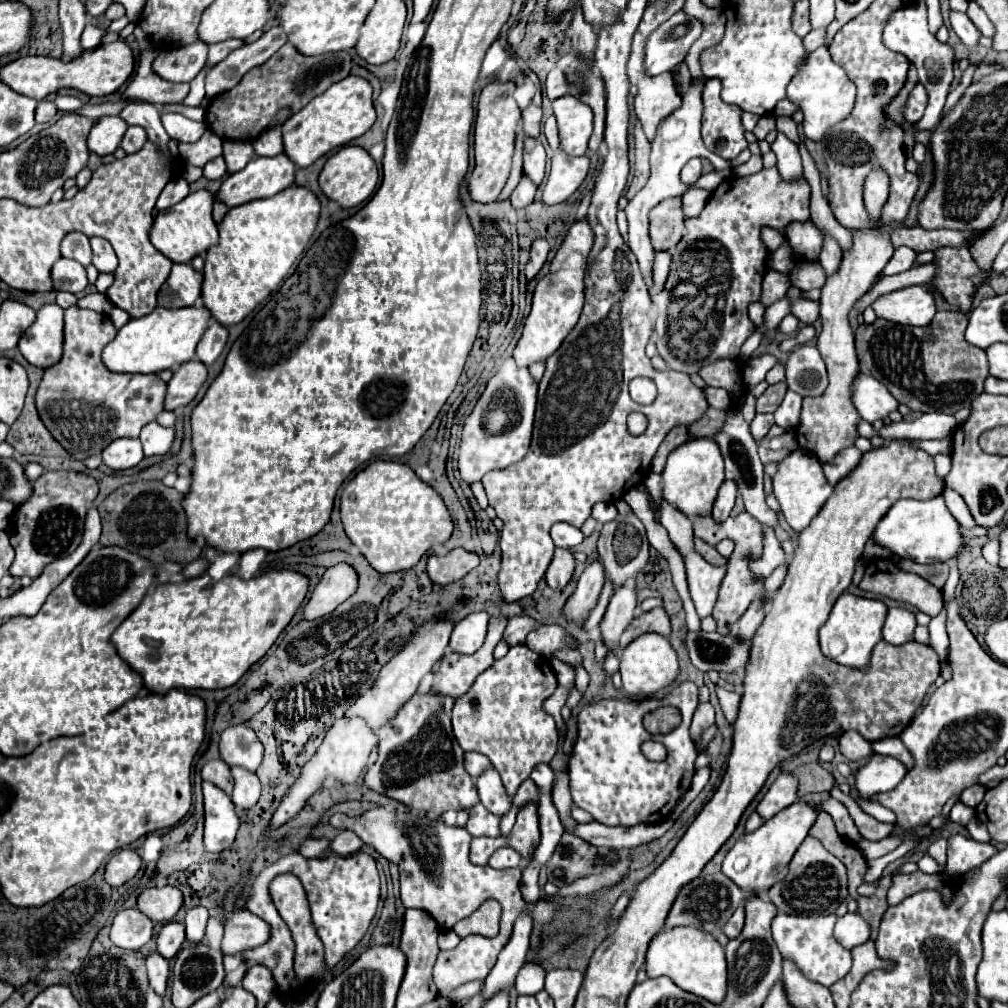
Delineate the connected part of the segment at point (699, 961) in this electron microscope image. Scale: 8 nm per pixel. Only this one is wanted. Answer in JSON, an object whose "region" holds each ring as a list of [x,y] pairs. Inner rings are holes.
{"region":[[[681,926],[675,930],[661,930],[649,944],[645,970],[649,978],[669,976],[681,990],[701,996],[709,1002],[721,1004],[727,996],[727,962],[725,950],[715,940],[715,936],[695,930],[691,926]]]}

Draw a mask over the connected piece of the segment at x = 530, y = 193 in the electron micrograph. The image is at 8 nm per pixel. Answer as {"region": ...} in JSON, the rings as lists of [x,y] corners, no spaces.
{"region":[[[523,176],[521,178],[521,182],[519,182],[519,186],[513,190],[513,194],[511,194],[511,206],[515,208],[515,210],[523,210],[523,208],[527,208],[529,204],[533,204],[533,198],[535,198],[535,184],[527,178],[527,176]]]}

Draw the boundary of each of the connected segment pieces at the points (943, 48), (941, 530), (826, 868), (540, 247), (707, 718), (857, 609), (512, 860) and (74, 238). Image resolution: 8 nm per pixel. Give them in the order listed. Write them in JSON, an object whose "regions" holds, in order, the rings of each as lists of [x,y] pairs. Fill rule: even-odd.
{"regions":[[[[919,2],[913,8],[903,8],[897,10],[891,16],[891,22],[887,24],[885,32],[883,32],[883,42],[887,48],[901,52],[903,56],[907,56],[919,72],[919,82],[923,82],[927,94],[929,94],[929,106],[927,106],[927,114],[919,120],[919,126],[925,130],[931,130],[937,126],[943,104],[947,100],[951,82],[953,82],[953,66],[955,66],[955,50],[947,44],[947,42],[939,42],[927,28],[927,12],[923,2]]],[[[943,494],[925,502],[911,502],[911,500],[895,502],[891,510],[883,516],[883,520],[877,524],[875,540],[881,546],[889,548],[893,554],[901,558],[911,558],[921,564],[947,562],[963,554],[965,550],[965,538],[961,534],[961,526],[949,512]]],[[[807,836],[789,864],[789,874],[781,882],[771,886],[767,890],[767,896],[783,914],[811,916],[819,914],[819,908],[839,908],[849,896],[847,870],[843,862],[827,852],[817,838]]],[[[535,240],[531,246],[531,260],[525,266],[525,276],[527,280],[533,280],[539,270],[543,268],[543,264],[547,262],[547,254],[549,254],[549,244],[547,240]]],[[[709,702],[698,704],[691,722],[691,738],[695,742],[697,754],[701,752],[701,734],[715,724],[715,718],[715,710]]],[[[843,592],[835,602],[829,620],[819,630],[819,642],[821,642],[823,654],[835,660],[837,664],[865,670],[869,666],[875,644],[883,640],[881,628],[885,624],[885,616],[887,616],[887,606],[881,600],[861,598],[861,596]]],[[[499,848],[495,850],[495,854],[489,858],[489,864],[493,868],[517,868],[521,866],[521,860],[519,860],[519,854],[509,850],[509,848]]],[[[69,232],[61,242],[61,256],[81,262],[83,266],[91,264],[91,246],[89,238],[81,232]]]]}

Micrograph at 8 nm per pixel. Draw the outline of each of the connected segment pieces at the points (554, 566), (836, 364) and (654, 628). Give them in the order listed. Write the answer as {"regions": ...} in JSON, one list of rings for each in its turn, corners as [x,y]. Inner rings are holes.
{"regions":[[[[555,548],[555,556],[549,564],[549,570],[545,572],[545,580],[553,590],[563,590],[575,572],[575,558],[569,550]]],[[[867,228],[867,230],[857,230],[853,232],[853,248],[845,252],[843,256],[843,266],[837,270],[831,278],[827,278],[825,286],[821,288],[821,320],[823,320],[823,330],[817,338],[817,350],[821,352],[827,370],[829,370],[829,386],[823,392],[823,396],[817,398],[803,398],[803,410],[799,418],[799,428],[795,428],[795,438],[799,442],[799,448],[809,450],[815,454],[821,462],[829,464],[835,460],[835,456],[849,448],[855,446],[855,440],[859,438],[857,424],[861,422],[859,412],[853,404],[853,382],[859,376],[859,362],[853,346],[853,330],[849,326],[849,310],[853,304],[869,292],[889,258],[893,256],[893,244],[889,240],[887,230],[883,228]]],[[[653,608],[649,612],[643,612],[639,614],[631,626],[623,632],[623,638],[621,638],[621,648],[627,648],[635,638],[647,634],[647,632],[657,632],[661,636],[669,636],[671,634],[671,622],[669,622],[669,616],[663,608]]]]}

